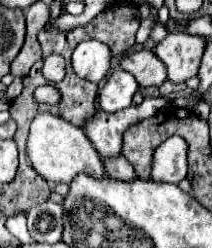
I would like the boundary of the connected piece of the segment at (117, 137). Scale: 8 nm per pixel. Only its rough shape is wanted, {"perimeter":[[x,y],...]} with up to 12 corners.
{"perimeter":[[146,98],[116,114],[96,112],[84,126],[102,158],[122,154],[130,124],[154,116],[166,98]]}

